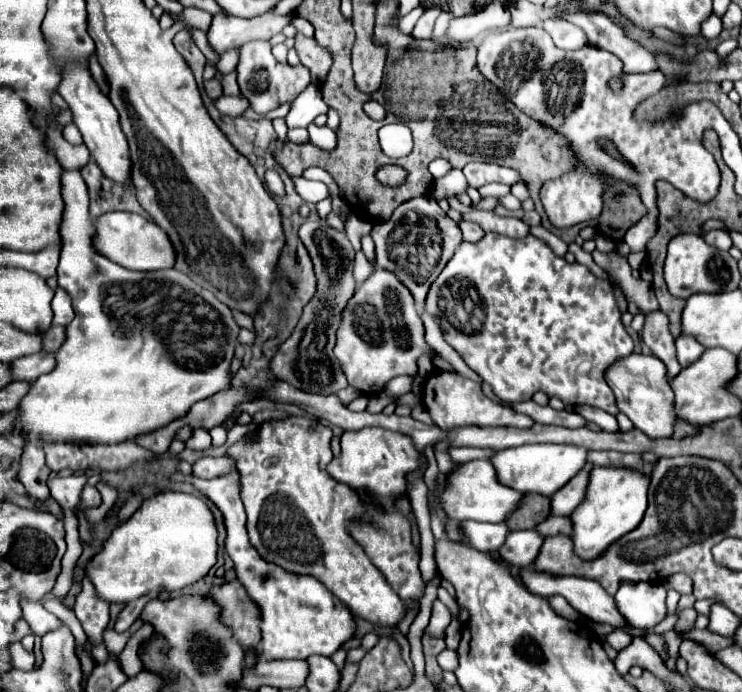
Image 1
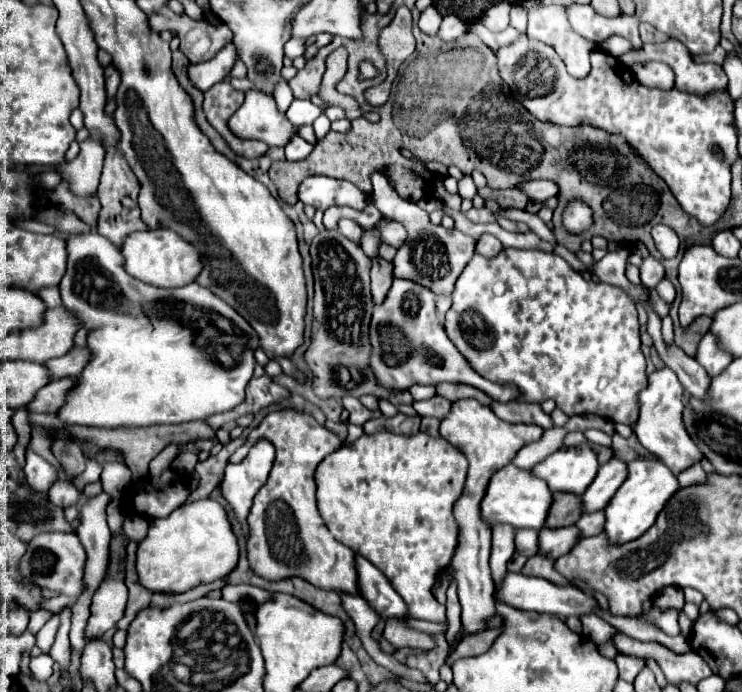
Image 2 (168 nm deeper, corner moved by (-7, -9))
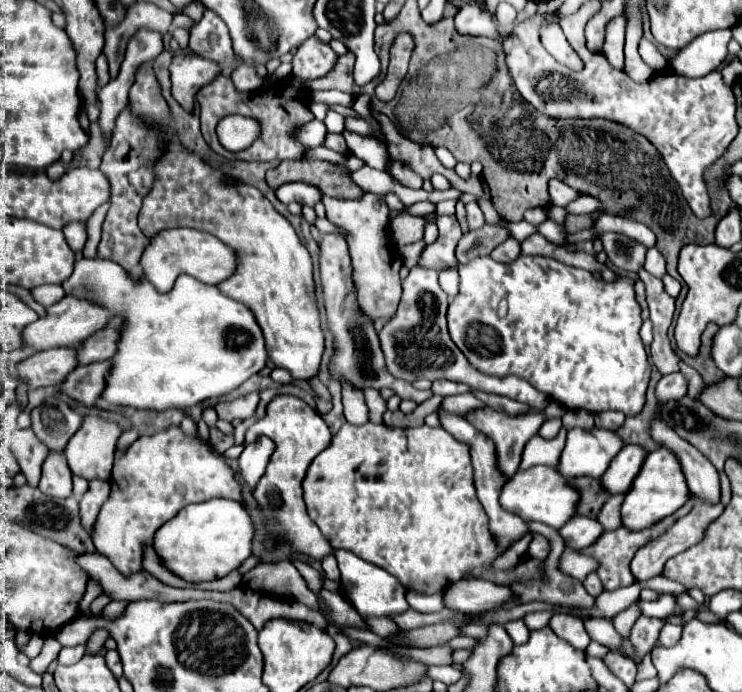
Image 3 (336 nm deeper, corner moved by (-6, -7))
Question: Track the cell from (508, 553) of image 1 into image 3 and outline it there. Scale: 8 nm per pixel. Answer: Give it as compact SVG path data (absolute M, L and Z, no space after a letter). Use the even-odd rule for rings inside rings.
M573 516L565 526L559 528L561 538L573 550L583 550L585 546L593 544L601 536L601 524L595 518L581 518Z

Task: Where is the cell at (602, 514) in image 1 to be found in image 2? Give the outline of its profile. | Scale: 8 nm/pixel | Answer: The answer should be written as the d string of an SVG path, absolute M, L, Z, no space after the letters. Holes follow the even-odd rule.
M634 460L628 464L628 478L606 506L606 534L612 544L640 538L654 522L664 504L680 488L676 476L660 460Z

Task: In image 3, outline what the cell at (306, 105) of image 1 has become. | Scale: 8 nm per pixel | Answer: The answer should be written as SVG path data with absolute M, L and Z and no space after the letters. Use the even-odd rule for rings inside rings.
M327 132L327 138L325 138L323 146L325 146L325 148L331 148L331 150L335 150L335 152L339 152L339 154L347 154L347 152L349 152L343 136L341 136L341 134L333 134L333 132Z

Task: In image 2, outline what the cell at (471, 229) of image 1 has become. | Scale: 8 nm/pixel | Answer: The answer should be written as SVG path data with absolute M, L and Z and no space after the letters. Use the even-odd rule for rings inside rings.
M484 234L484 236L478 240L478 246L476 246L476 252L482 254L482 256L486 256L486 258L494 258L494 256L498 256L498 252L502 252L502 250L504 250L502 242L500 242L498 238L490 236L490 234Z

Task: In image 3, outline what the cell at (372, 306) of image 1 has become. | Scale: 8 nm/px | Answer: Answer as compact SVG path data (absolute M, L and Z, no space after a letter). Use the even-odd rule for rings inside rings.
M421 266L411 268L409 276L403 280L403 296L401 296L397 312L379 330L379 340L381 340L381 350L385 354L387 370L395 378L405 382L415 382L419 378L427 378L431 382L441 378L463 382L481 392L499 394L517 402L525 402L539 412L549 404L549 398L545 394L541 394L529 382L517 376L497 378L497 376L481 374L477 368L473 368L463 356L463 352L449 338L445 312L447 312L447 294L437 284L437 272L425 270Z

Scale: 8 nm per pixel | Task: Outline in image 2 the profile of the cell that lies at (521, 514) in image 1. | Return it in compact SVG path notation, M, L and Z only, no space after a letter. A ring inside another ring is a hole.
M554 492L554 504L546 520L548 528L572 526L578 522L578 496L570 492Z

